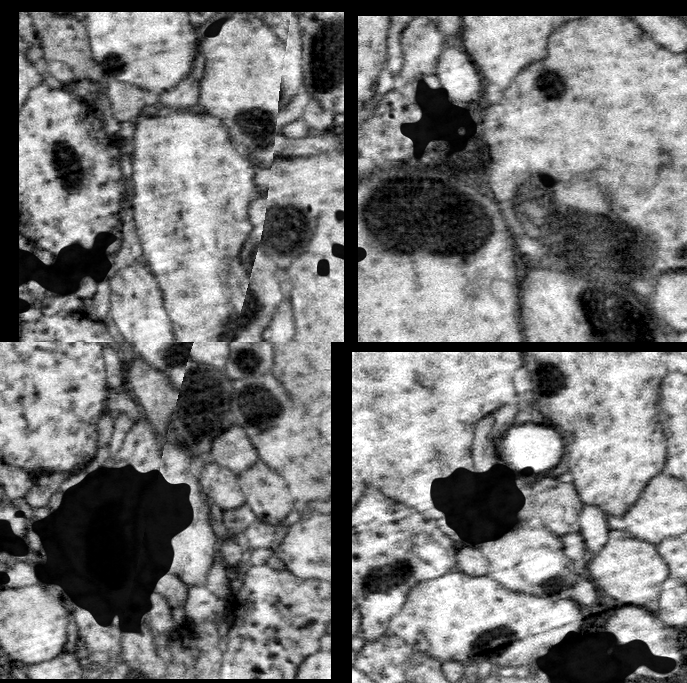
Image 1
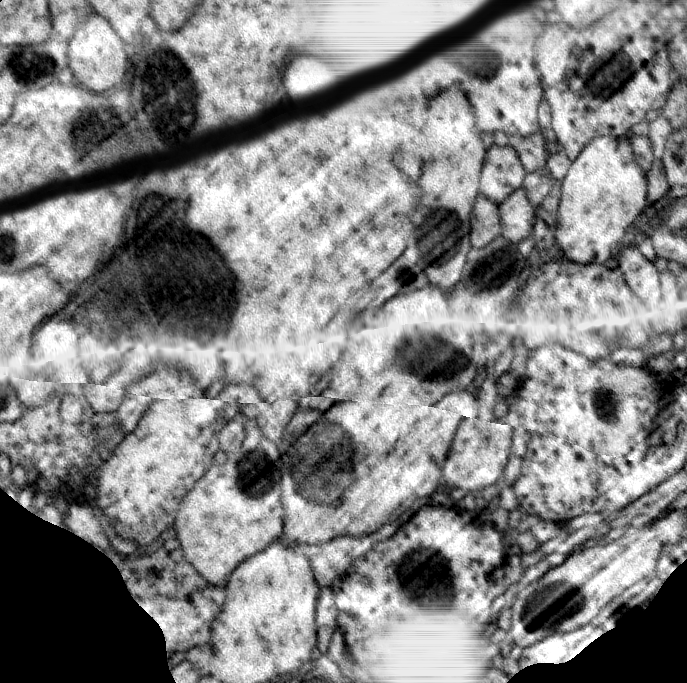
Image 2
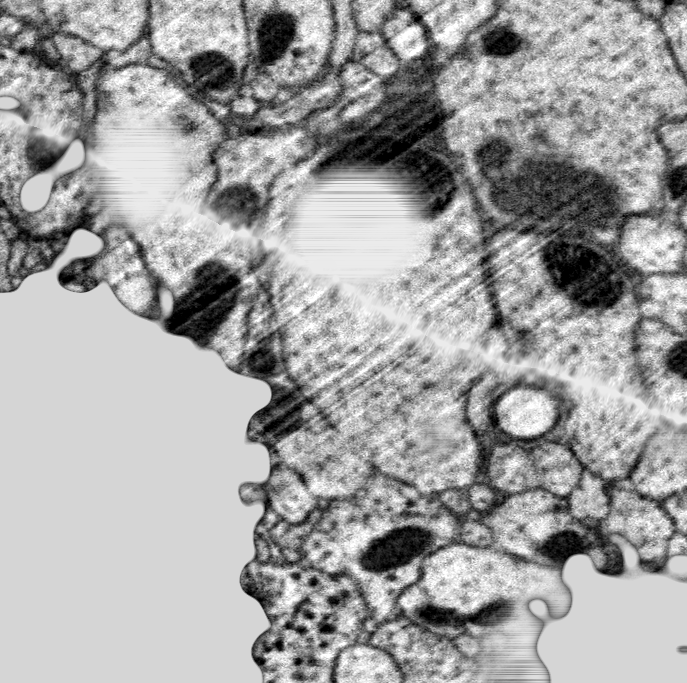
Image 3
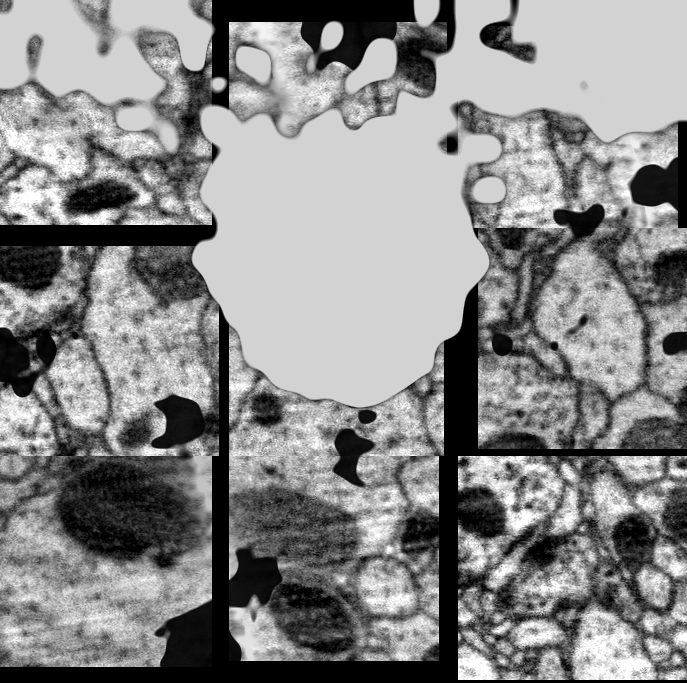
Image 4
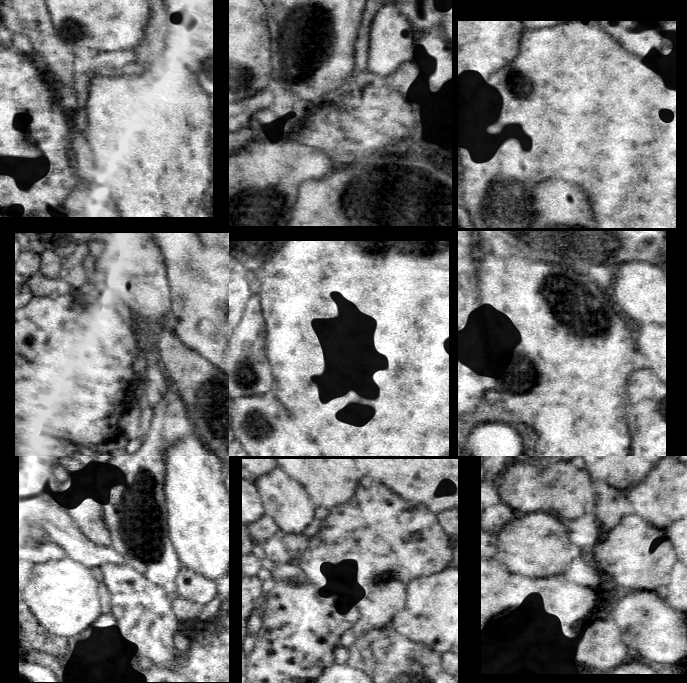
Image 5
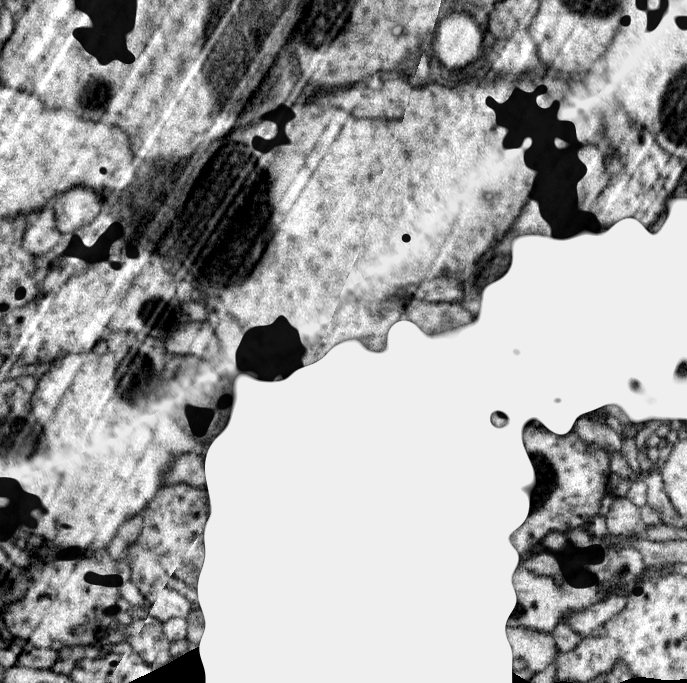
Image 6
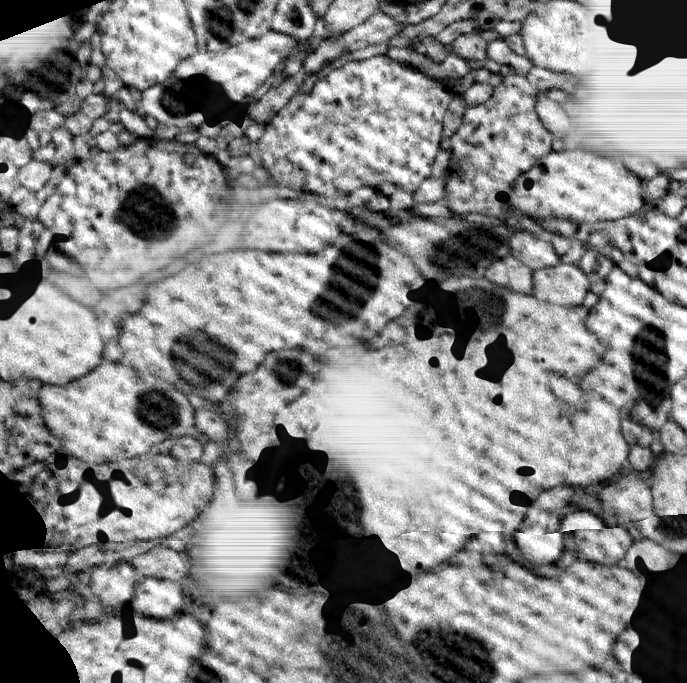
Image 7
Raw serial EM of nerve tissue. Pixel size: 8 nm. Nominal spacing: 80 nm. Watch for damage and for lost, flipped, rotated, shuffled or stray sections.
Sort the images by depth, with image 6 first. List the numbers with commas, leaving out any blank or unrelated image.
6, 4, 2, 7, 3, 1, 5

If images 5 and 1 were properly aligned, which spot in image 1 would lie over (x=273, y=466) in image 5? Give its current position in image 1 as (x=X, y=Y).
(x=247, y=450)

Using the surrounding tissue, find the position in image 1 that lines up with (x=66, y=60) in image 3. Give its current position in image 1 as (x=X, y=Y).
(x=119, y=109)

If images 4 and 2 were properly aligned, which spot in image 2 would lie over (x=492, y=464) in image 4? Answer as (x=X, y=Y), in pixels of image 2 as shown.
(x=561, y=415)

